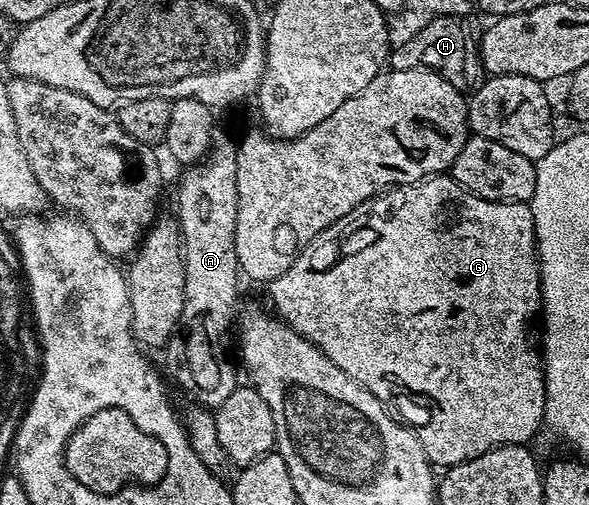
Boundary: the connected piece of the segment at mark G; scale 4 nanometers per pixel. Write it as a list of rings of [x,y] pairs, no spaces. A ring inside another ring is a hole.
[[[450,175],[425,177],[423,181],[411,185],[396,185],[395,188],[397,192],[384,201],[386,205],[382,203],[382,207],[394,207],[394,219],[392,215],[386,215],[390,217],[390,223],[394,223],[392,225],[394,235],[388,237],[392,239],[392,243],[374,243],[376,239],[372,233],[374,231],[372,219],[376,219],[376,215],[362,221],[361,207],[358,207],[356,219],[354,215],[344,215],[344,219],[320,231],[316,239],[312,239],[310,246],[298,254],[292,267],[284,271],[284,275],[269,282],[271,301],[269,304],[273,312],[301,337],[311,341],[320,351],[324,351],[324,355],[328,355],[328,359],[332,359],[332,363],[336,363],[336,367],[344,371],[344,375],[356,379],[356,383],[372,391],[372,395],[376,395],[383,403],[389,403],[393,412],[405,424],[416,430],[431,465],[435,467],[459,465],[501,445],[530,443],[537,435],[538,428],[541,430],[544,425],[542,416],[546,406],[546,378],[542,372],[539,329],[542,312],[542,273],[538,270],[538,244],[529,204],[524,201],[489,201],[477,197],[475,193],[469,193],[467,189],[462,188]],[[406,197],[412,199],[412,215],[404,215],[402,207]]]

